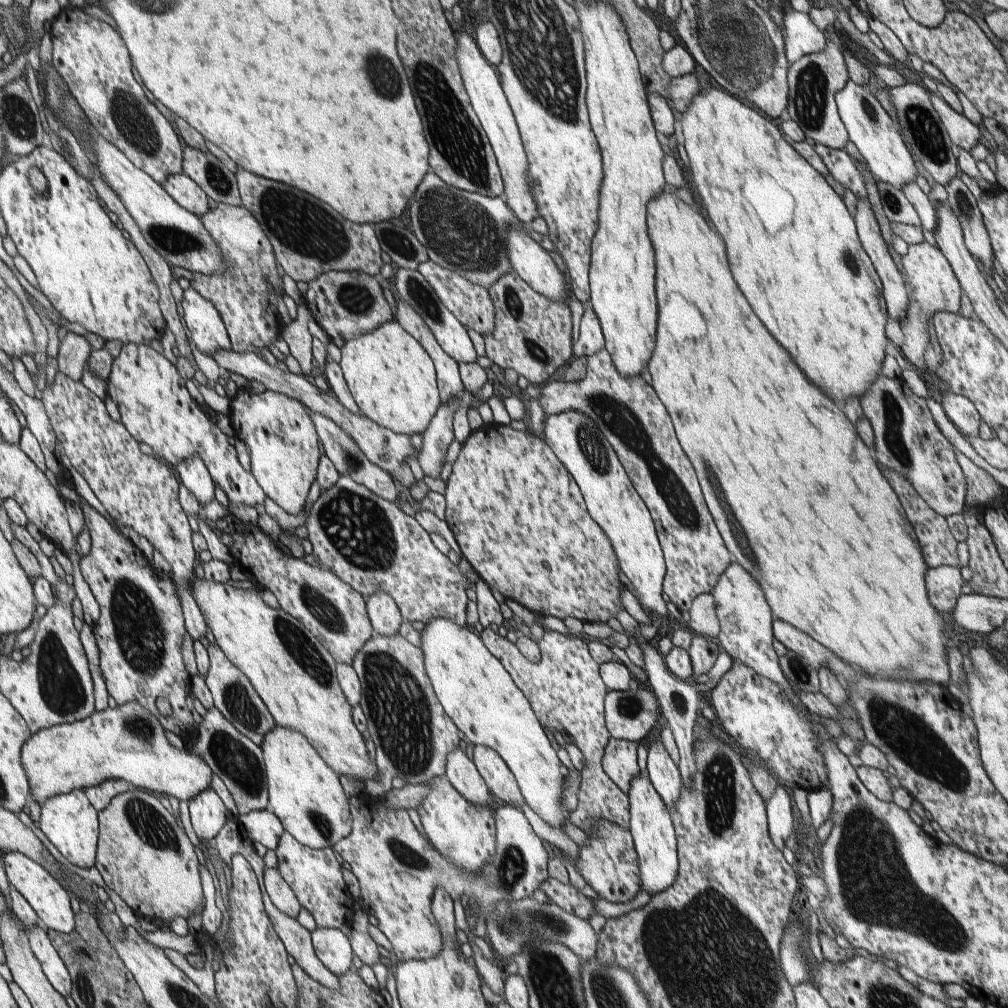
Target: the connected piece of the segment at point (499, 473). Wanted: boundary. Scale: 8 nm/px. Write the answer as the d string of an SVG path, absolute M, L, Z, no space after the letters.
M486 425L476 429L463 443L458 458L453 462L453 470L446 482L445 499L447 507L445 521L451 528L457 543L460 546L461 554L470 564L480 578L484 579L492 591L497 591L504 598L517 600L522 606L538 616L553 616L564 620L566 616L578 618L584 623L606 623L614 618L620 611L624 610L620 601L620 589L626 582L621 574L621 565L618 564L617 553L614 552L613 543L606 536L604 529L593 519L588 511L584 494L580 486L574 480L572 473L558 460L557 453L546 444L545 439L526 431L517 431L510 425Z

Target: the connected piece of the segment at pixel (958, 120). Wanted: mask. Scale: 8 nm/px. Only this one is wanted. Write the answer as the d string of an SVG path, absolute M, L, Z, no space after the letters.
M929 93L932 104L945 124L951 141L958 148L970 153L976 144L983 141L978 125L974 125L964 114L956 112L938 94Z

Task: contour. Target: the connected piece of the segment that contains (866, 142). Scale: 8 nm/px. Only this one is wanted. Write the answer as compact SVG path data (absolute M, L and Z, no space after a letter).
M848 79L846 86L835 94L837 109L852 141L865 158L867 166L877 180L902 188L918 176L917 166L895 120L886 112L880 101L861 84Z

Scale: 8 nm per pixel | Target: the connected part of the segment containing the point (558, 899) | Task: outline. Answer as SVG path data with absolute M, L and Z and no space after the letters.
M549 877L542 882L538 889L548 896L551 903L565 909L566 912L574 913L586 920L592 915L598 914L592 908L591 900L572 885L563 884L557 879Z

